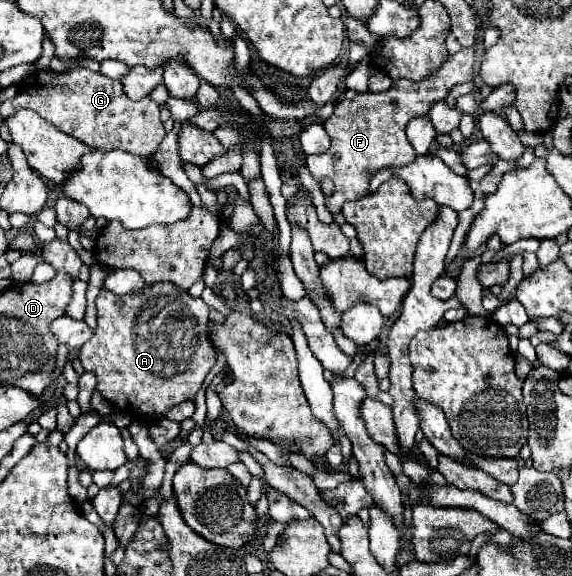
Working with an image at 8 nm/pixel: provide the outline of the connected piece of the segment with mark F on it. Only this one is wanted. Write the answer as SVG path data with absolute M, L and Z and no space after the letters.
M471 47L461 49L455 55L447 55L447 61L423 81L395 79L393 87L383 93L361 93L355 99L343 99L335 105L333 115L323 123L331 137L331 147L325 155L307 157L305 167L321 185L323 179L333 181L331 195L325 195L325 207L337 215L345 201L361 199L369 193L369 179L375 171L383 167L403 167L417 159L413 145L405 135L409 119L417 115L427 115L435 101L447 97L449 89L457 83L473 79L475 51Z

